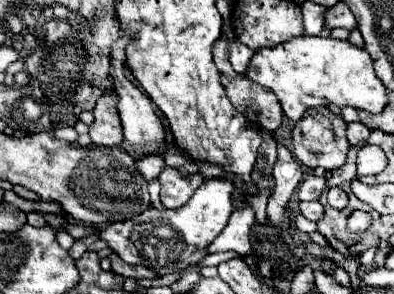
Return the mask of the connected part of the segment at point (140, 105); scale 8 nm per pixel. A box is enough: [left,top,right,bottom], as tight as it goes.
[111,32,165,180]

